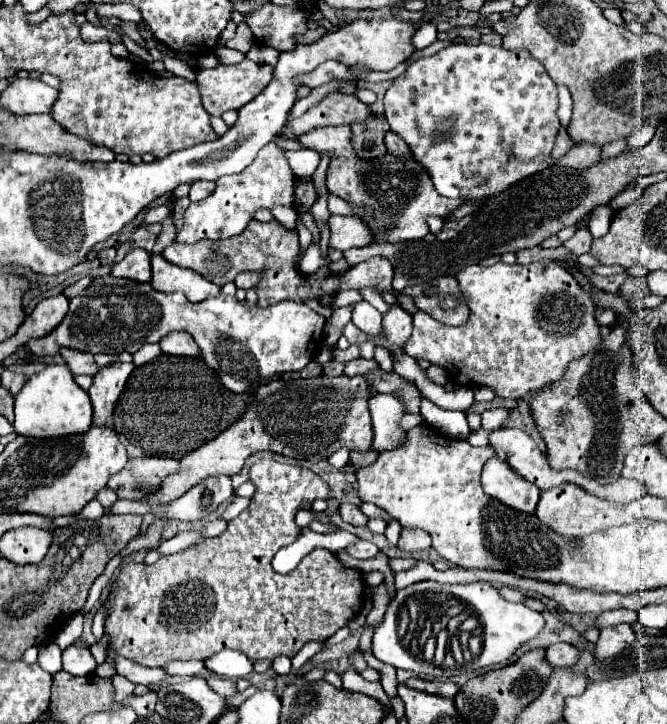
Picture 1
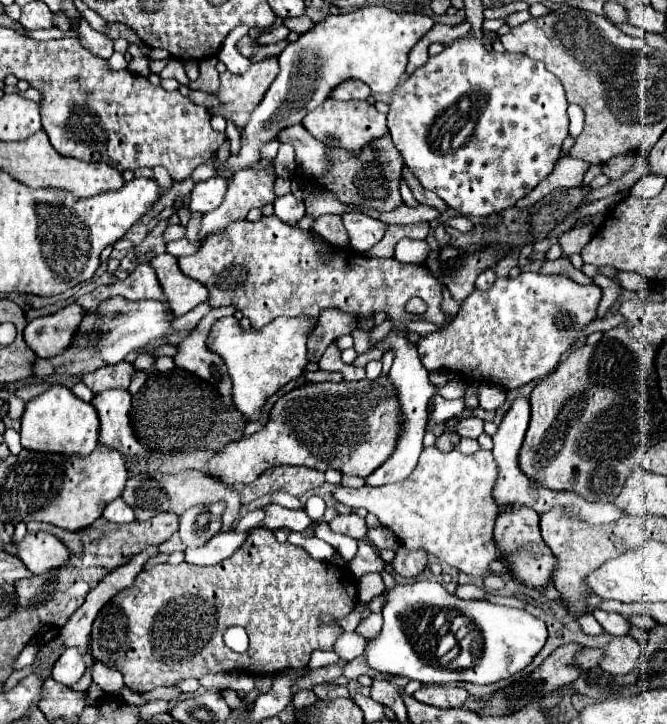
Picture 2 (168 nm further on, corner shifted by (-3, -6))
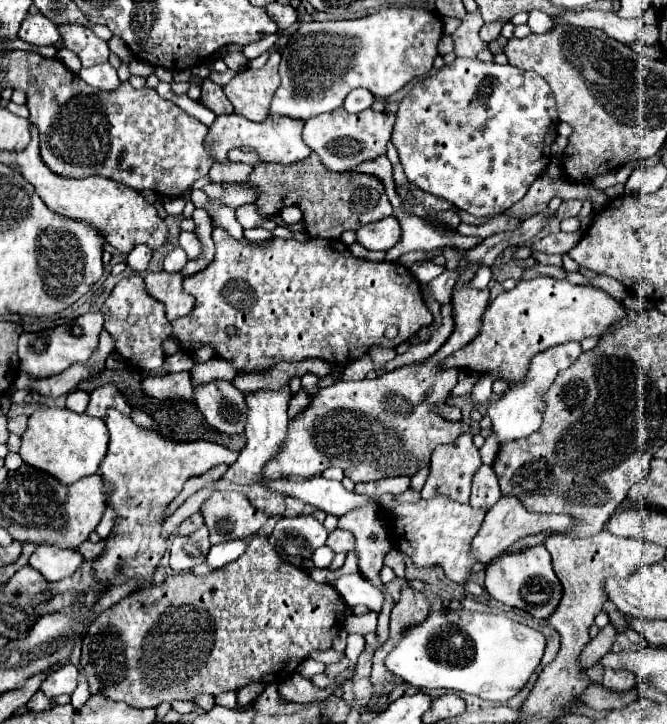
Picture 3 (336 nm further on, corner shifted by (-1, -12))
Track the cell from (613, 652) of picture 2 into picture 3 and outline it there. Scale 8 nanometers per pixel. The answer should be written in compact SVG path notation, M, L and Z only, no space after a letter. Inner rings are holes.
M606 668L604 670L604 680L602 684L614 692L626 692L630 688L634 688L636 680L634 680L634 674L632 672L626 672L626 670L612 670L612 668Z

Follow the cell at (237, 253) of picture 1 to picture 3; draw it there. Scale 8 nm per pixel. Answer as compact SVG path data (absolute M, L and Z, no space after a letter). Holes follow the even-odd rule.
M216 228L212 238L216 244L216 258L212 264L184 278L184 292L196 300L194 310L172 322L172 336L180 340L180 348L186 356L192 356L202 346L212 346L214 354L228 360L240 374L266 372L280 360L300 362L320 358L334 366L348 366L374 346L396 348L434 320L424 304L420 282L406 266L398 262L368 262L354 258L342 240L310 238L308 242L296 242L274 238L270 248L254 248L234 240L222 228ZM230 326L236 328L234 334L228 334ZM390 326L396 326L394 338L386 336L386 328Z

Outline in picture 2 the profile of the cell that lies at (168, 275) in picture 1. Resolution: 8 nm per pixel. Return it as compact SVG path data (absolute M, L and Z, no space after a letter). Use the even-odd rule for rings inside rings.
M160 254L150 260L164 290L164 296L176 316L182 316L194 310L198 304L206 302L210 292L198 280L184 276L178 268L178 262L170 254Z

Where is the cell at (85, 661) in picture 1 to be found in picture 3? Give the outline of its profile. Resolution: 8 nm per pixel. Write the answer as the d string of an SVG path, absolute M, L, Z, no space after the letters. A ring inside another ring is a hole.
M64 666L60 670L54 670L40 686L42 692L46 692L46 696L56 698L60 694L72 694L76 688L76 678L78 678L78 668L76 666Z

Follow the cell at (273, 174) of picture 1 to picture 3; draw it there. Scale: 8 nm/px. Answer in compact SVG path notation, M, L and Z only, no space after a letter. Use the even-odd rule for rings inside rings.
M178 246L178 248L174 248L174 252L170 252L168 256L166 256L166 260L164 260L164 272L180 272L184 266L186 266L186 254L184 254L184 250Z

